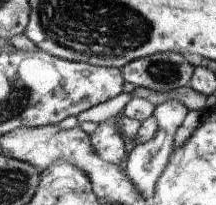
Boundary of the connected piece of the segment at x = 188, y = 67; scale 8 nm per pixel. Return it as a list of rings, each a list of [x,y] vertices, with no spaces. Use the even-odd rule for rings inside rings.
[[[177,52],[156,53],[128,63],[123,68],[126,81],[155,91],[173,91],[189,85],[196,67]]]

